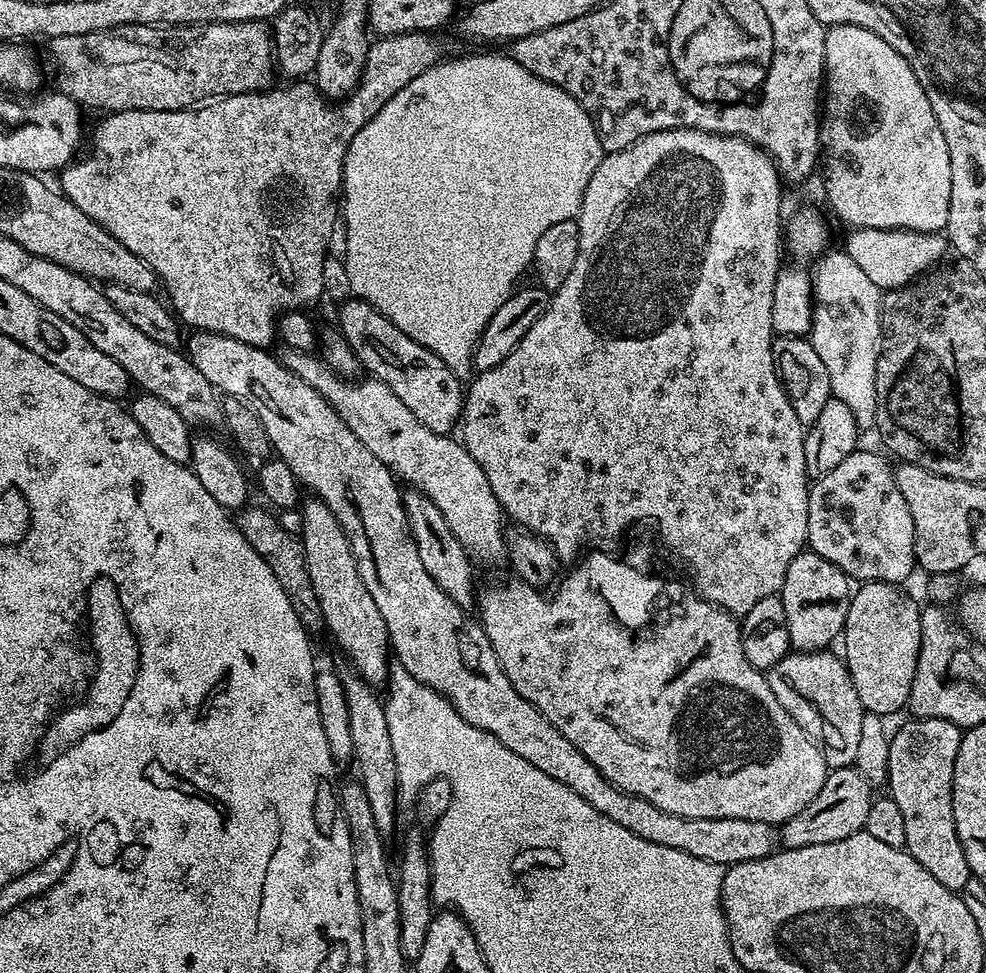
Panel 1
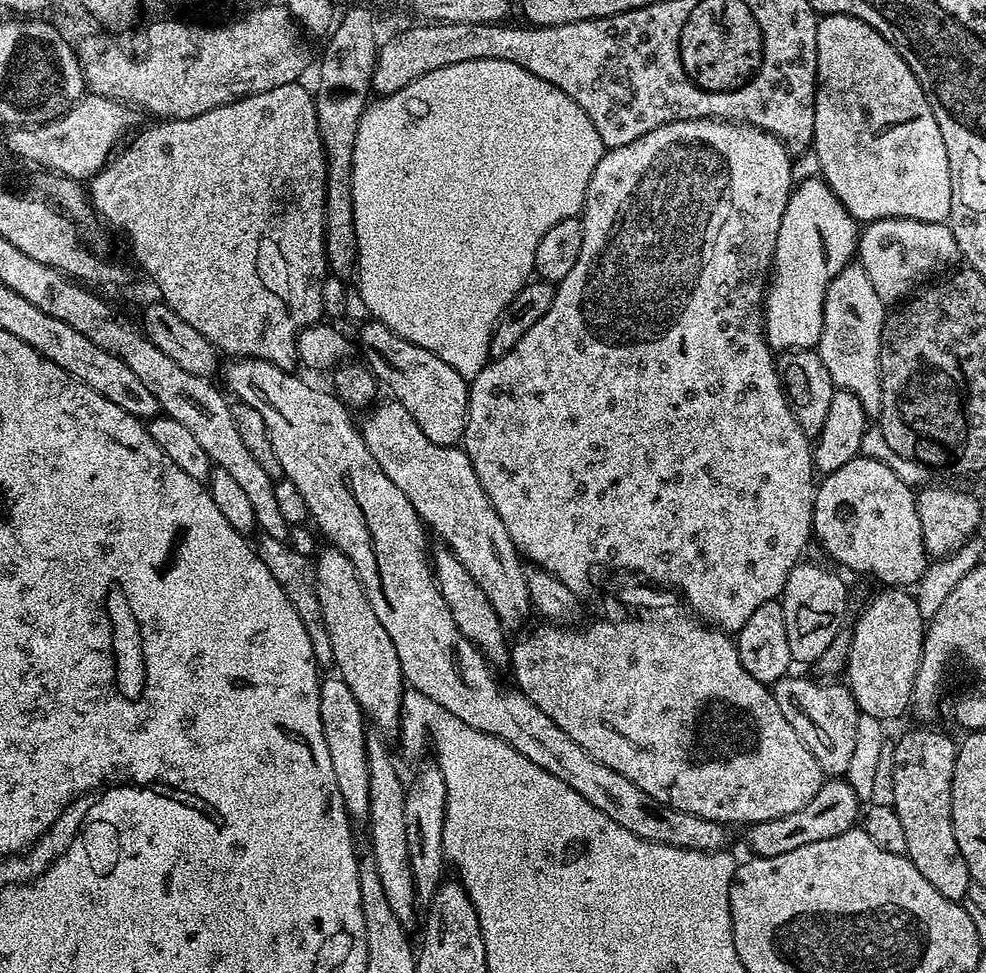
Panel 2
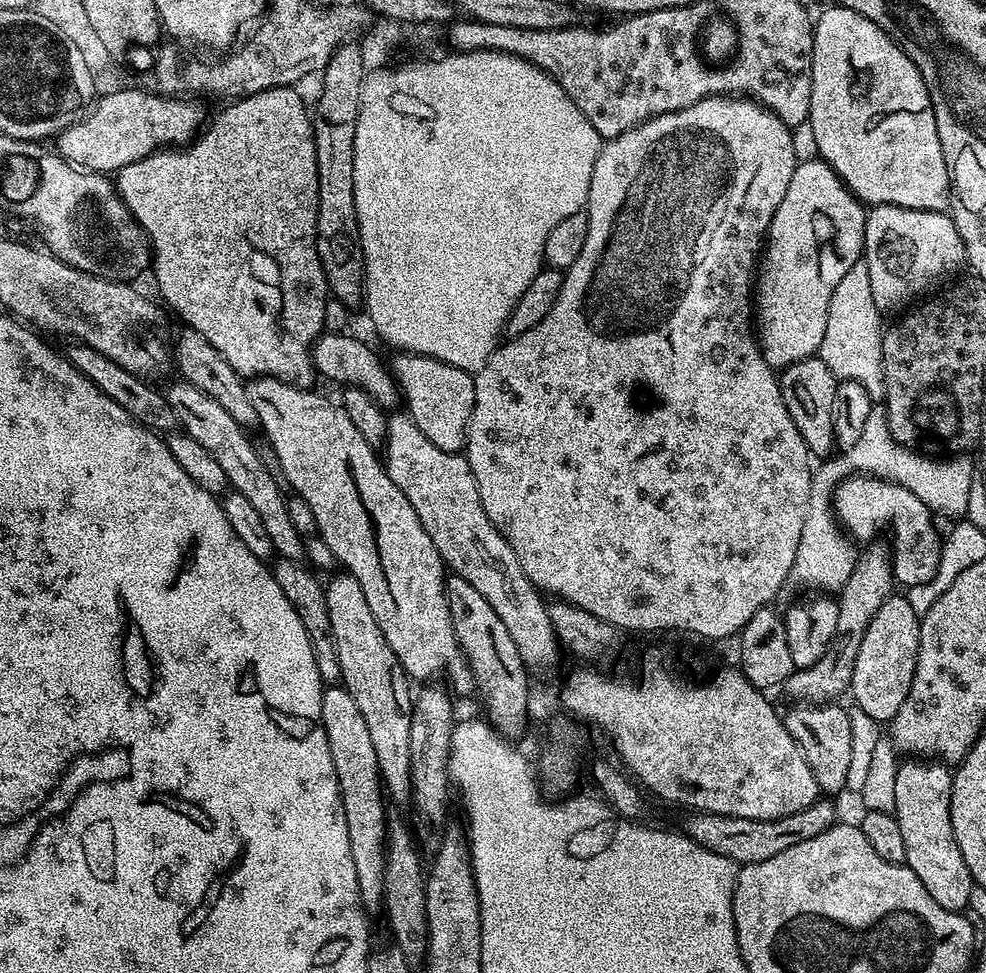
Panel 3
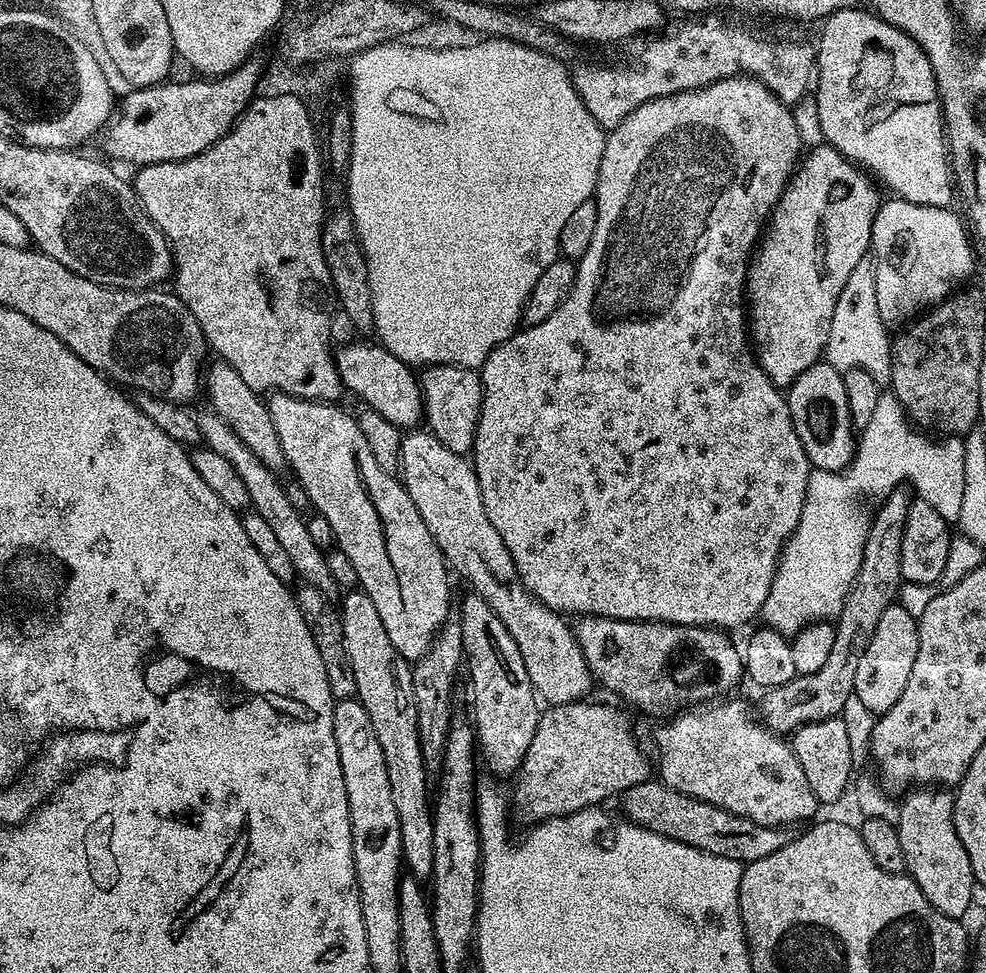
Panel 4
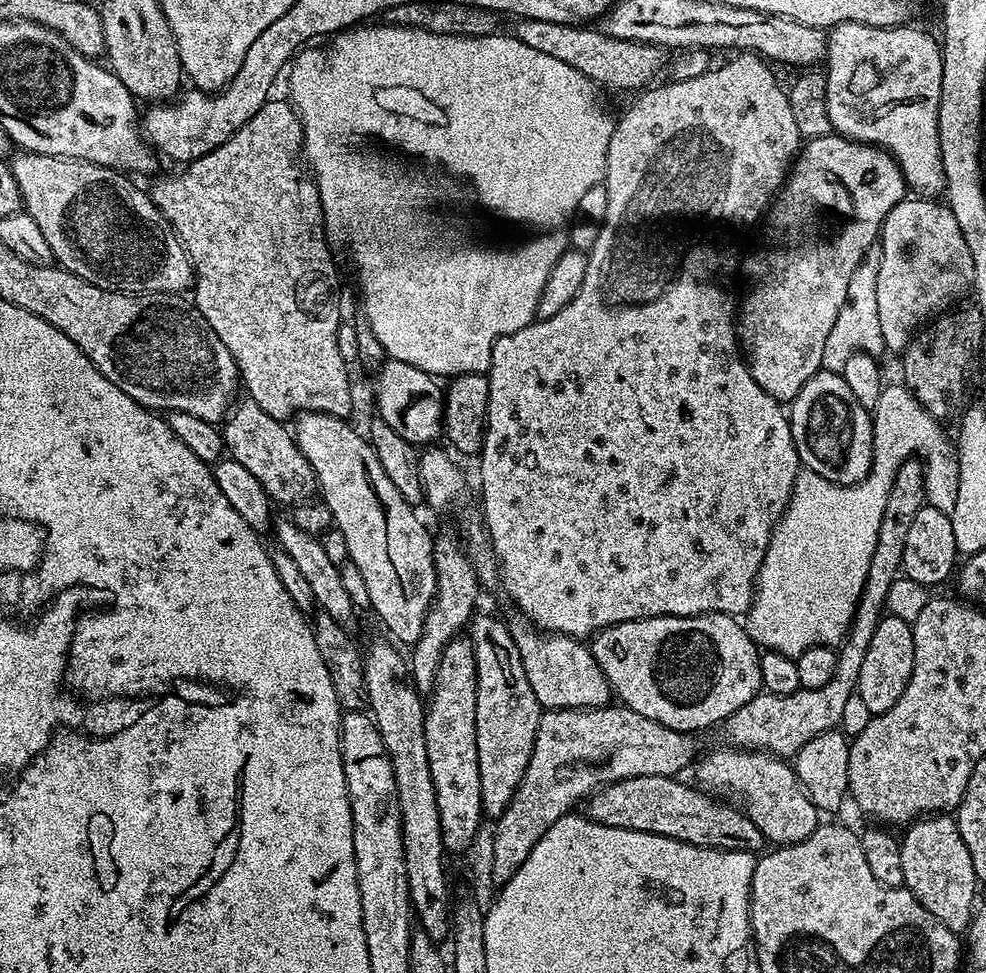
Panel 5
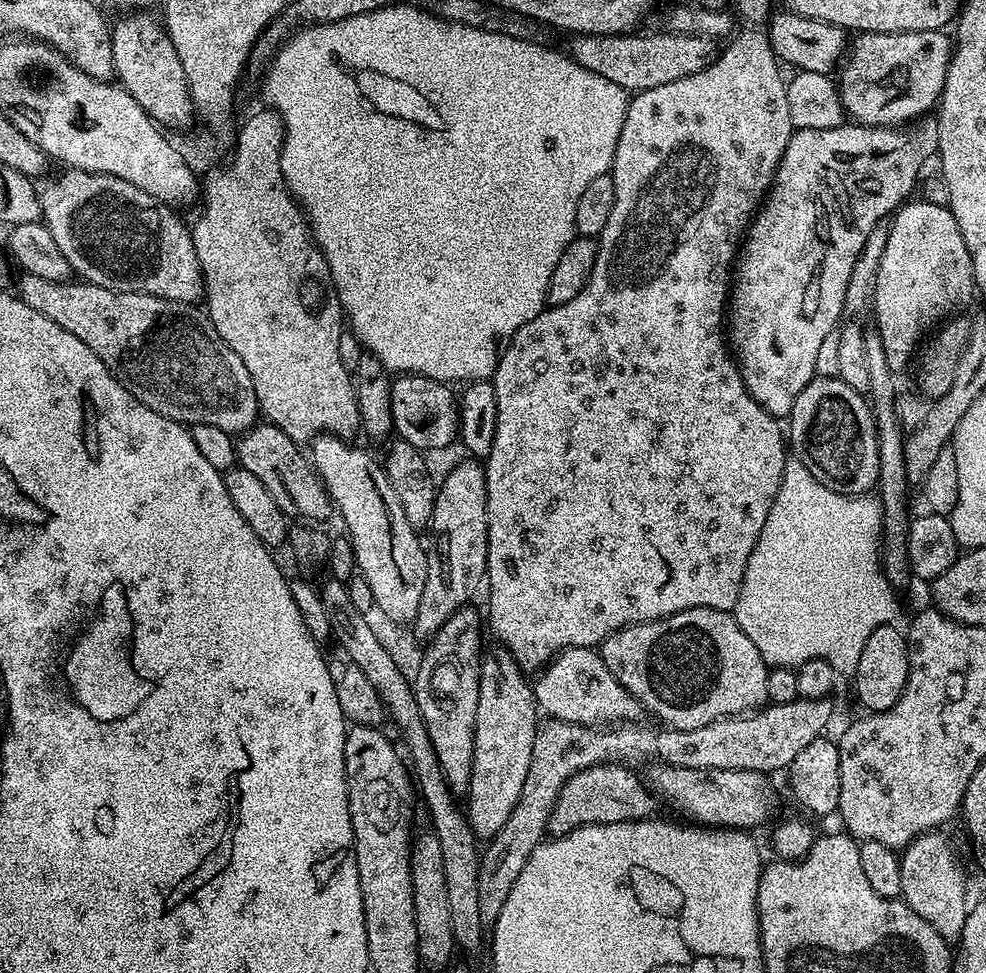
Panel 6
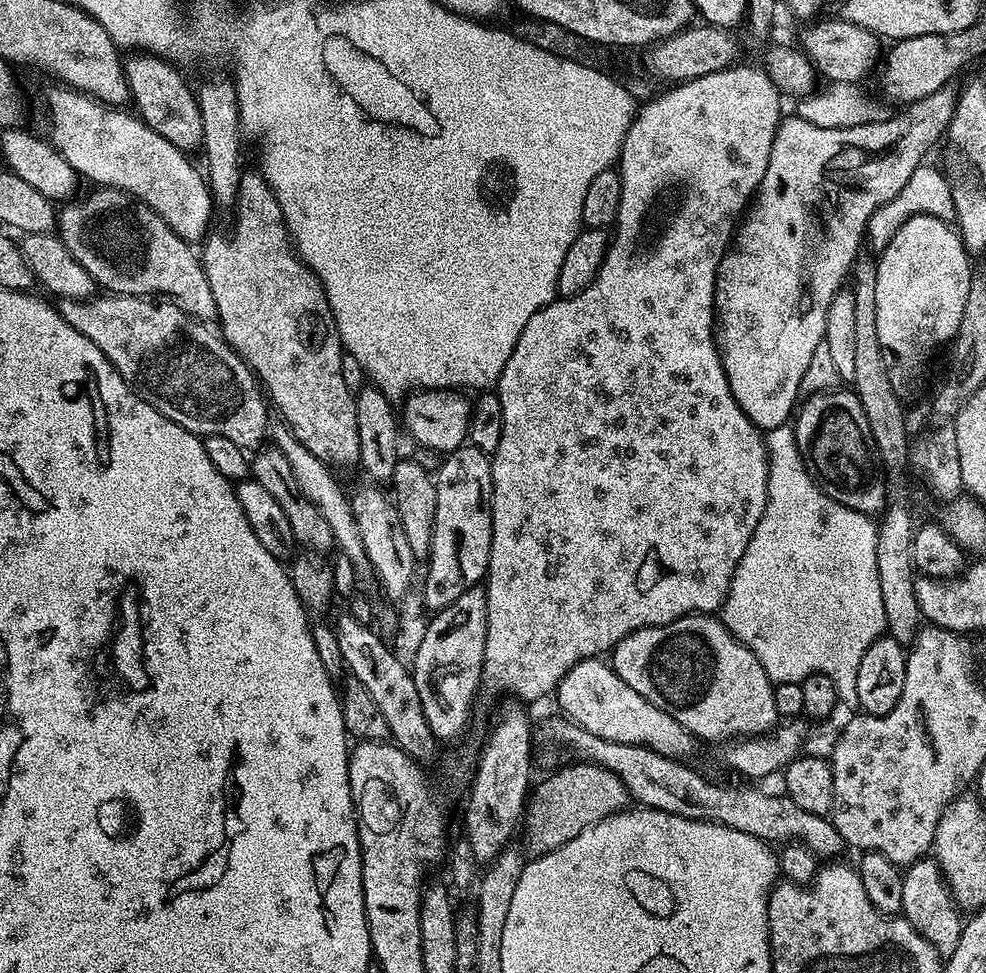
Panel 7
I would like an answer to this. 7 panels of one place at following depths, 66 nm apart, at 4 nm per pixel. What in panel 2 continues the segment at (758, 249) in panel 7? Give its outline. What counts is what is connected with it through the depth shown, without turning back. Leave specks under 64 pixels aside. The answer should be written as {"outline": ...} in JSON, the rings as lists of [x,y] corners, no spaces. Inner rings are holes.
{"outline":[[[813,178],[809,180],[799,181],[793,187],[790,198],[786,202],[786,214],[782,214],[782,226],[778,226],[778,242],[776,243],[776,252],[772,255],[772,270],[766,295],[764,298],[764,334],[768,338],[768,347],[781,352],[795,352],[798,348],[815,349],[820,343],[820,335],[822,334],[822,322],[824,321],[824,299],[826,298],[826,290],[830,286],[830,282],[847,264],[853,263],[854,257],[858,252],[858,221],[851,216],[846,210],[846,206],[842,206],[842,202],[838,202],[838,198],[830,190],[830,186],[823,178]]]}

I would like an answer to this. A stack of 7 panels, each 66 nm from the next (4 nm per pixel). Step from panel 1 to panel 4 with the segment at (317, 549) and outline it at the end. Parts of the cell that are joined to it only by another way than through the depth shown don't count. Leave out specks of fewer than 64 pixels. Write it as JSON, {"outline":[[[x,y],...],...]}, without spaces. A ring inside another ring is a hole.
{"outline":[[[363,590],[348,592],[344,601],[339,601],[338,611],[340,625],[344,635],[344,649],[350,662],[350,670],[354,670],[354,686],[361,706],[366,710],[372,733],[378,738],[378,746],[382,746],[382,758],[386,758],[386,778],[390,778],[390,794],[394,794],[394,810],[400,823],[400,850],[402,864],[417,880],[424,882],[431,877],[434,866],[434,826],[432,825],[432,806],[430,784],[428,788],[429,765],[424,763],[422,746],[418,738],[418,714],[414,706],[414,686],[409,661],[394,650],[394,642],[390,642],[390,634],[386,634],[386,626],[382,626],[382,618],[378,618],[378,610],[374,602]]]}

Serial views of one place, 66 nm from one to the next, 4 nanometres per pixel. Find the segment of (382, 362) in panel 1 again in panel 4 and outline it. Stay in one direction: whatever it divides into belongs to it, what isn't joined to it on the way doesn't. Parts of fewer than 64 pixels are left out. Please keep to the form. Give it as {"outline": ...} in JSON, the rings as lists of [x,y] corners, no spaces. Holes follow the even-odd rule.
{"outline":[[[433,364],[425,367],[423,372],[419,382],[420,391],[424,395],[427,431],[438,438],[446,450],[454,450],[454,454],[467,457],[476,441],[476,427],[484,401],[484,387],[479,371],[474,368],[459,368],[453,364]]]}

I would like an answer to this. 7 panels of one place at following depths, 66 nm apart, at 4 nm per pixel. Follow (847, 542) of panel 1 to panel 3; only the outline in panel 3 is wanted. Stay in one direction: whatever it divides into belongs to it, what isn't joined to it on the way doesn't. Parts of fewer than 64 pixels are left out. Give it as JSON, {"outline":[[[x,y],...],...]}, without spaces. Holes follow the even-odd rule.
{"outline":[[[857,474],[848,476],[837,486],[836,493],[832,496],[832,510],[841,528],[853,541],[871,542],[881,535],[880,531],[889,524],[892,527],[892,575],[897,585],[904,584],[905,589],[916,587],[922,583],[928,583],[934,578],[939,568],[939,554],[942,538],[936,533],[934,513],[904,484],[895,484],[893,480],[881,480],[879,476]]]}

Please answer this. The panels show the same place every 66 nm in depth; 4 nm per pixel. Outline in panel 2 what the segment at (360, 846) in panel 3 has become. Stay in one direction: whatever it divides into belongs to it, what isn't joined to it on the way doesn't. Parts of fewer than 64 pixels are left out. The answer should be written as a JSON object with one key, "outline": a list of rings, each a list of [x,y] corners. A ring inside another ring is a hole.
{"outline":[[[339,675],[321,679],[318,694],[318,714],[322,718],[322,734],[326,738],[326,750],[330,750],[330,762],[334,766],[334,782],[338,782],[338,794],[346,806],[349,817],[367,817],[370,810],[370,770],[366,766],[366,717],[358,706],[358,698],[350,694],[350,686]]]}

